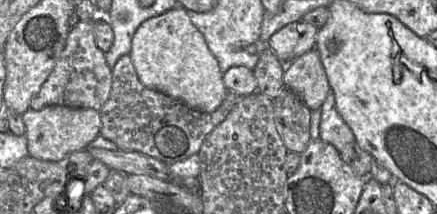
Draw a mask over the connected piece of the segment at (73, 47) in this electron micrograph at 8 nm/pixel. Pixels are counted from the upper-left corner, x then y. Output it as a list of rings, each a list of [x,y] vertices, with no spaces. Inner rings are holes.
[[[94,20],[79,21],[70,29],[65,47],[51,74],[32,98],[29,109],[38,111],[51,105],[71,108],[91,108],[100,111],[107,102],[112,87],[112,71],[105,53],[96,45]]]

